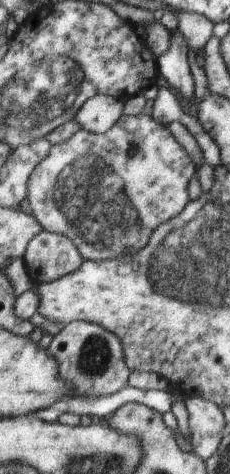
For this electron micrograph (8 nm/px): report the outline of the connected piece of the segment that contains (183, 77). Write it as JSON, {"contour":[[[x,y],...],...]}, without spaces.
{"contour":[[[177,29],[171,31],[168,49],[158,56],[160,75],[171,85],[178,98],[188,99],[193,95],[194,83],[186,62],[187,43]]]}

